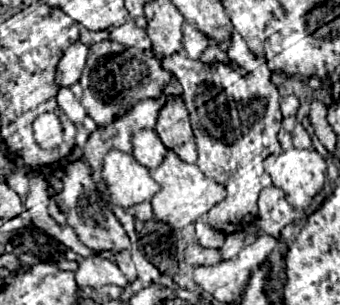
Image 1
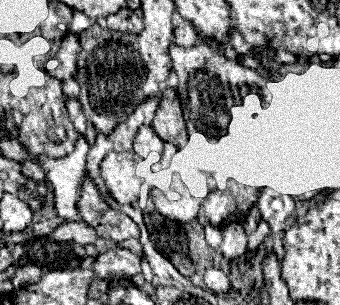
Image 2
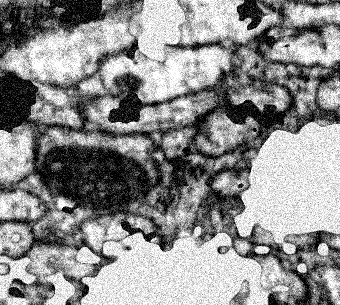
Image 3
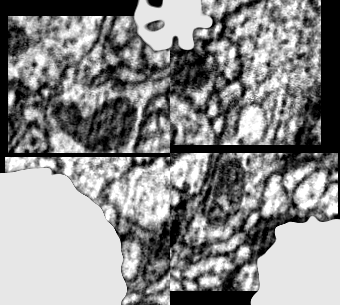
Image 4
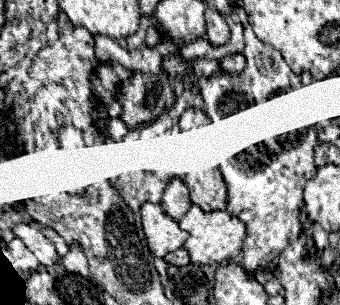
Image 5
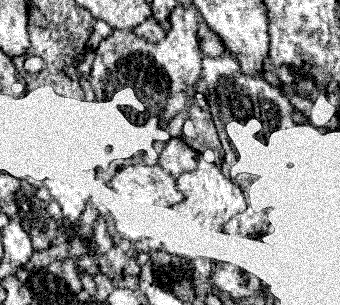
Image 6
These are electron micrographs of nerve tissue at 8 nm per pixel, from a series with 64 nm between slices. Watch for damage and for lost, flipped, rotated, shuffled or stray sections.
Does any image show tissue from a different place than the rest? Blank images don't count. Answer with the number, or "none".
3

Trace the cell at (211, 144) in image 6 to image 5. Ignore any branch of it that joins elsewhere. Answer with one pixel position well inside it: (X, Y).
(206, 186)

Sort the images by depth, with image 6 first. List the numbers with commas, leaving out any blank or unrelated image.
6, 2, 1, 4, 5

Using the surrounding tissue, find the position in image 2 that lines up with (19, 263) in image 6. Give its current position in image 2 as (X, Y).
(19, 233)

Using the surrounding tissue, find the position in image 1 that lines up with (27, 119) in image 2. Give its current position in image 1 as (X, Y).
(20, 118)

